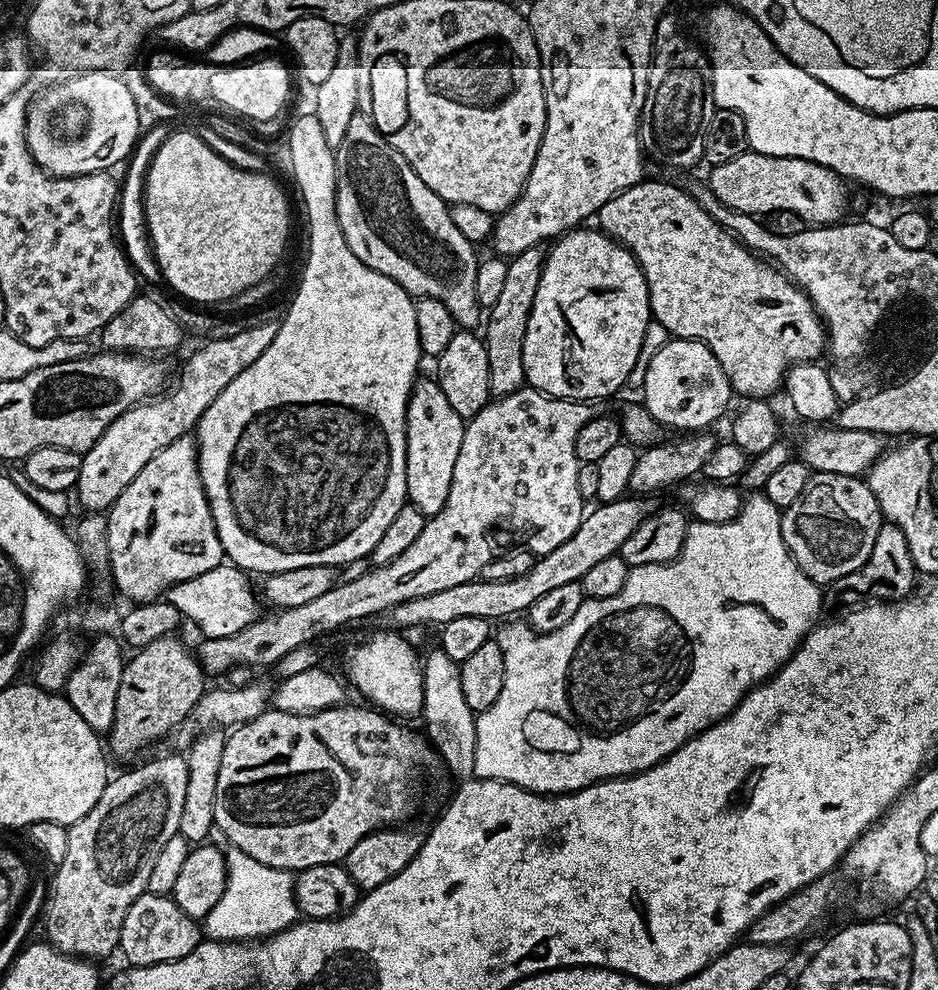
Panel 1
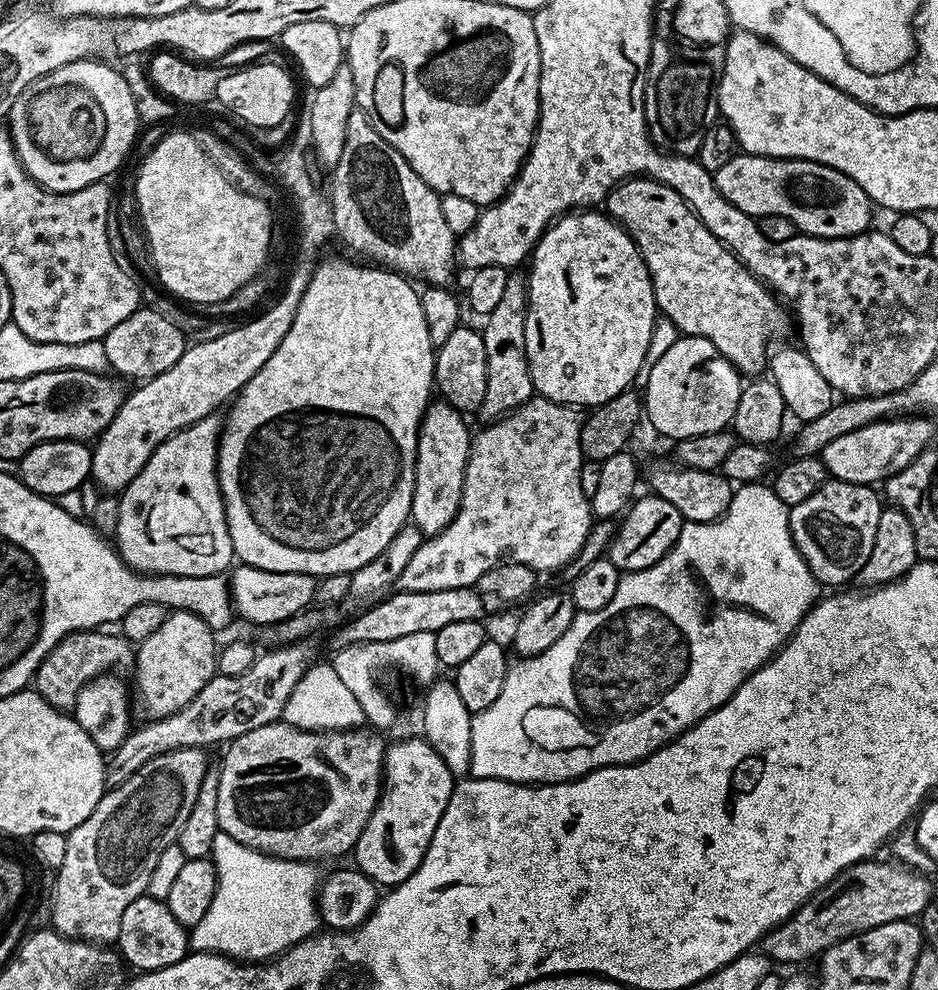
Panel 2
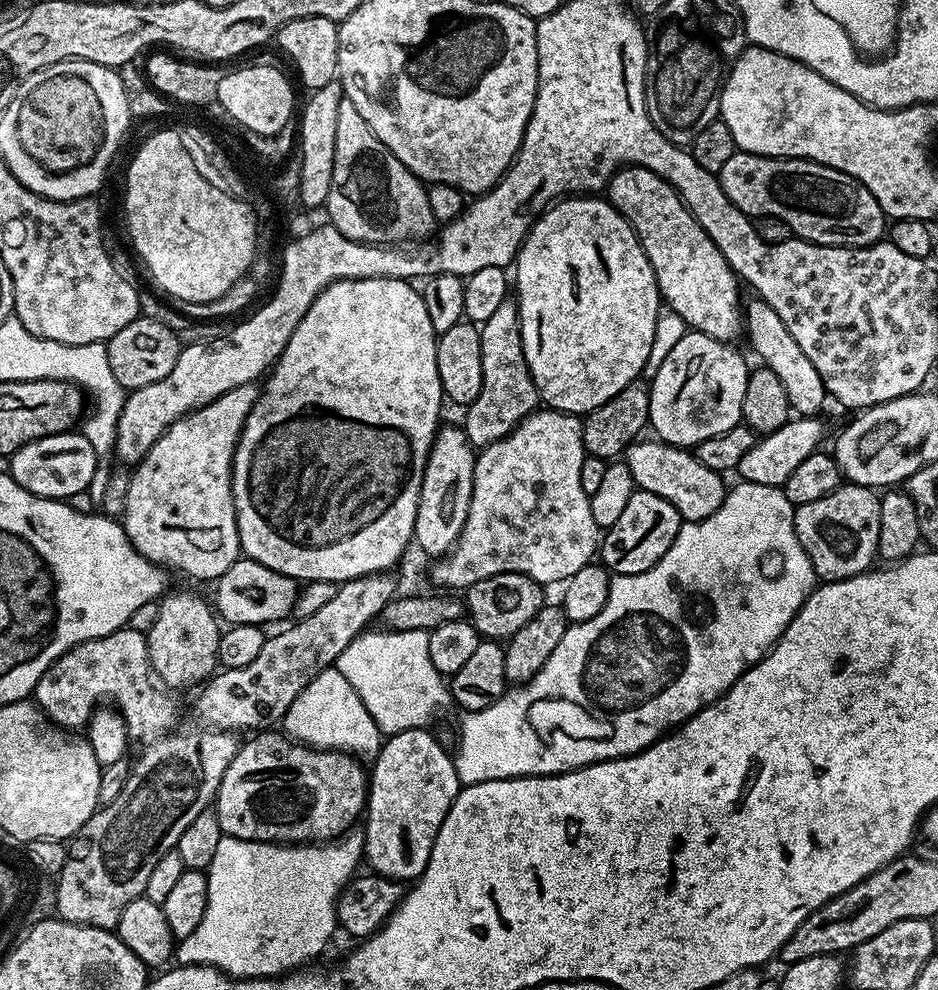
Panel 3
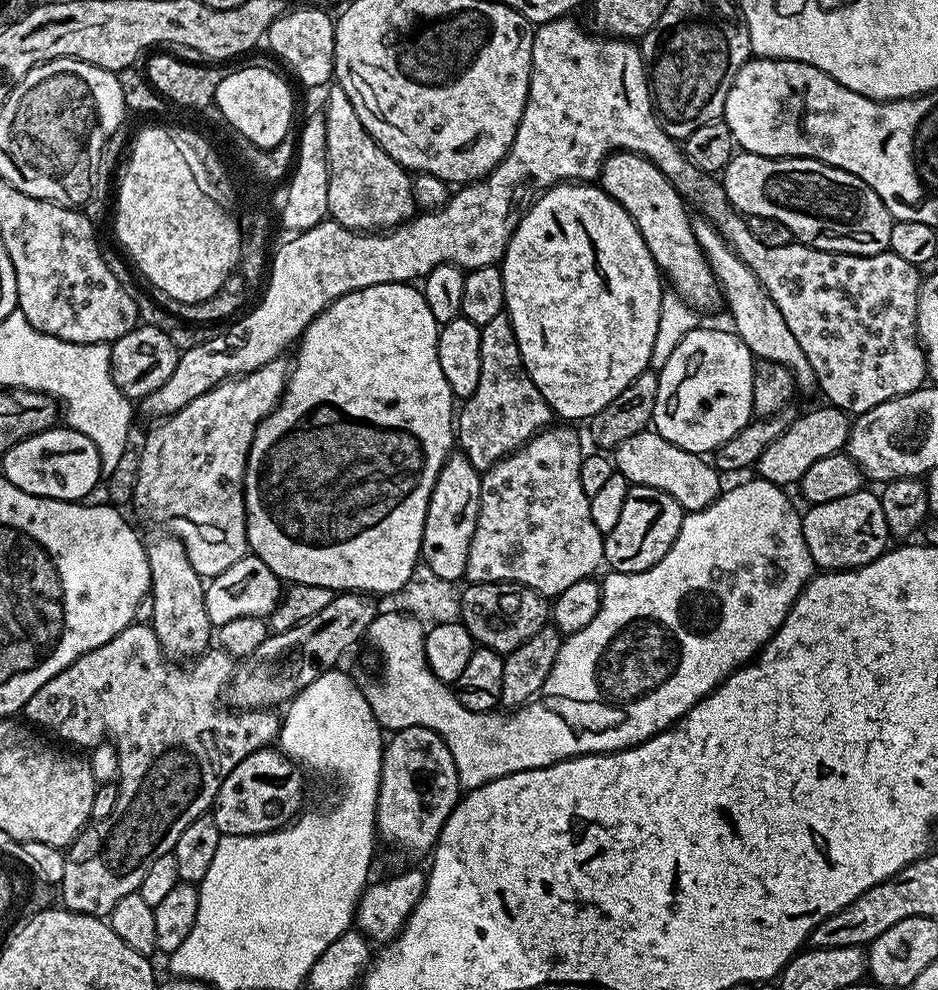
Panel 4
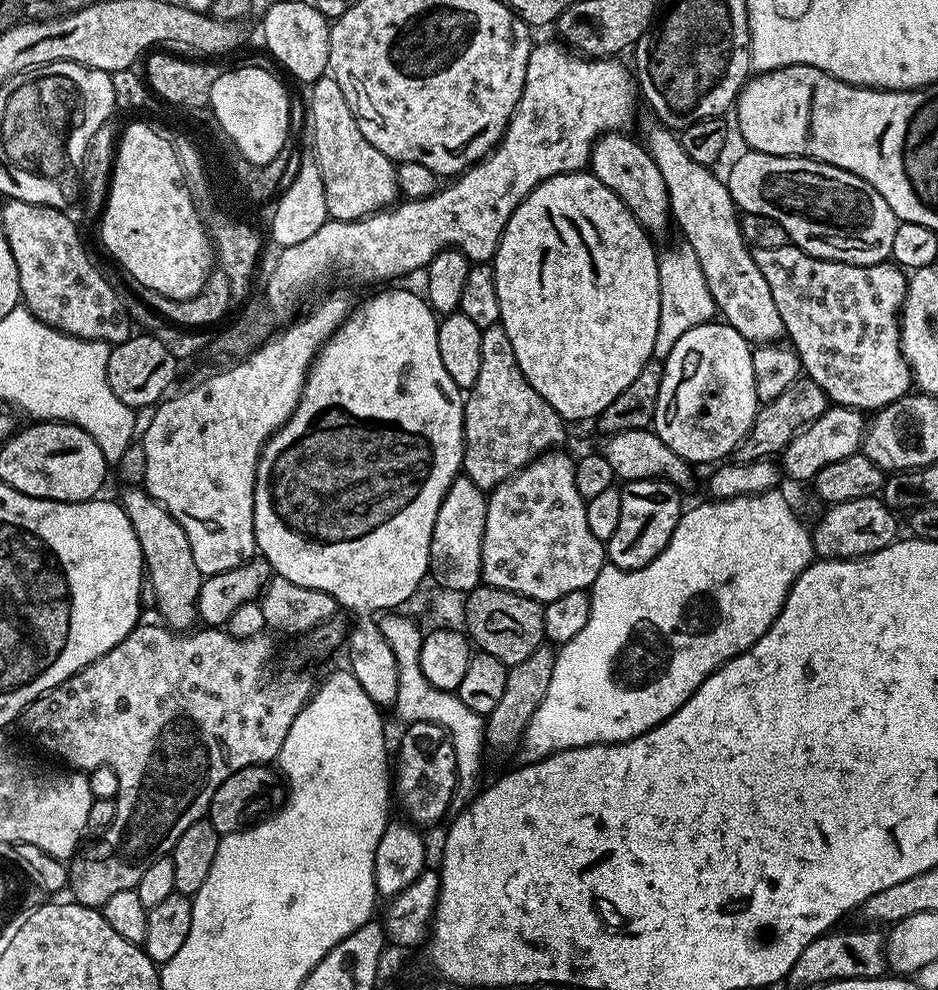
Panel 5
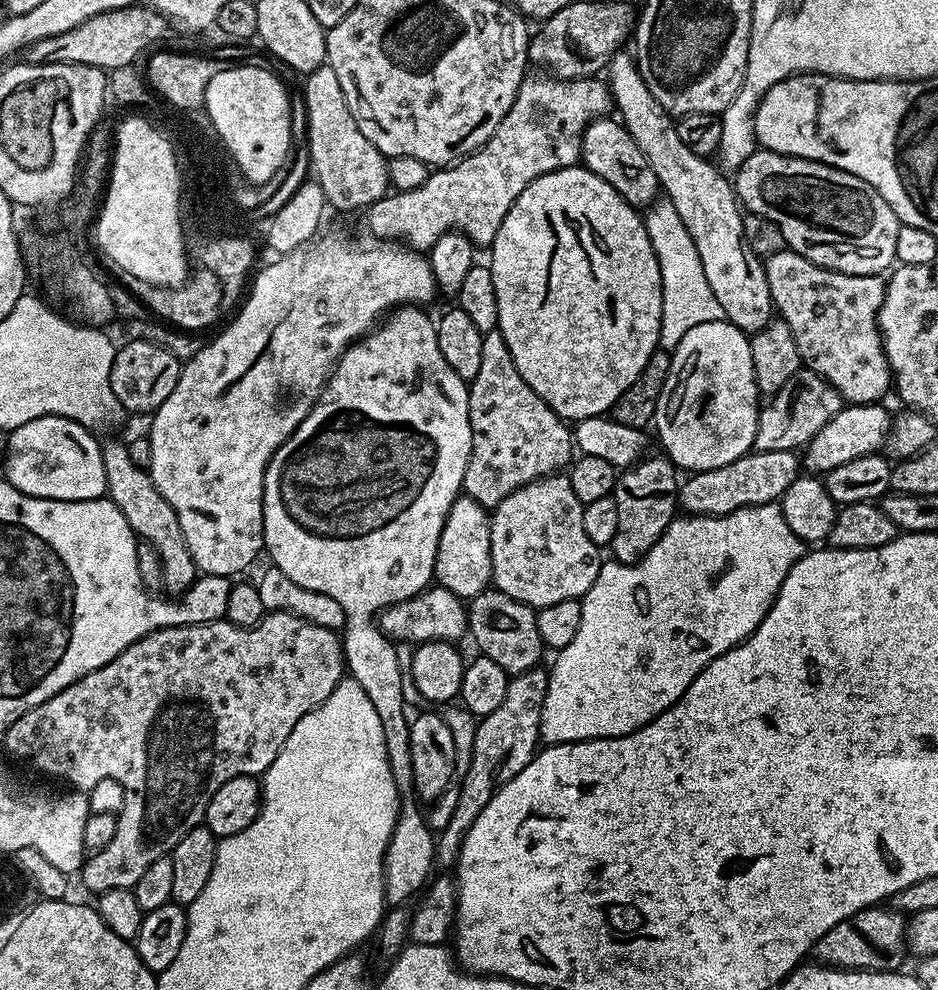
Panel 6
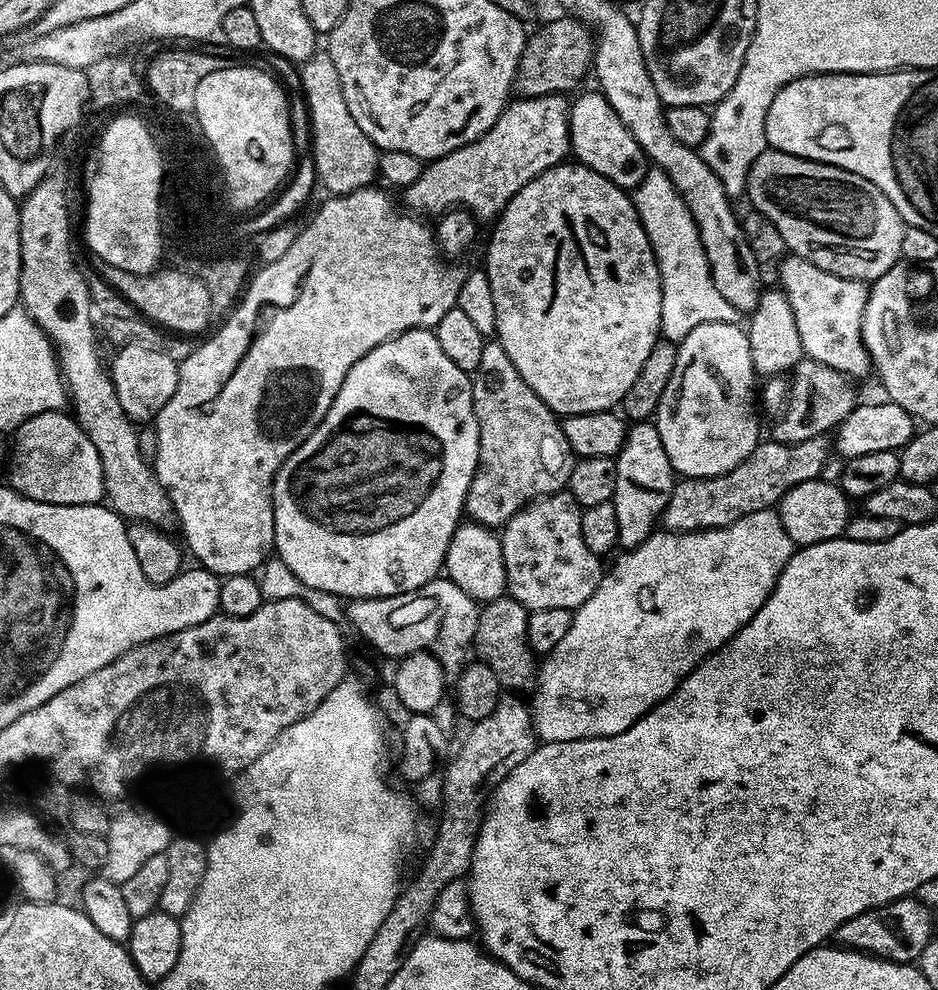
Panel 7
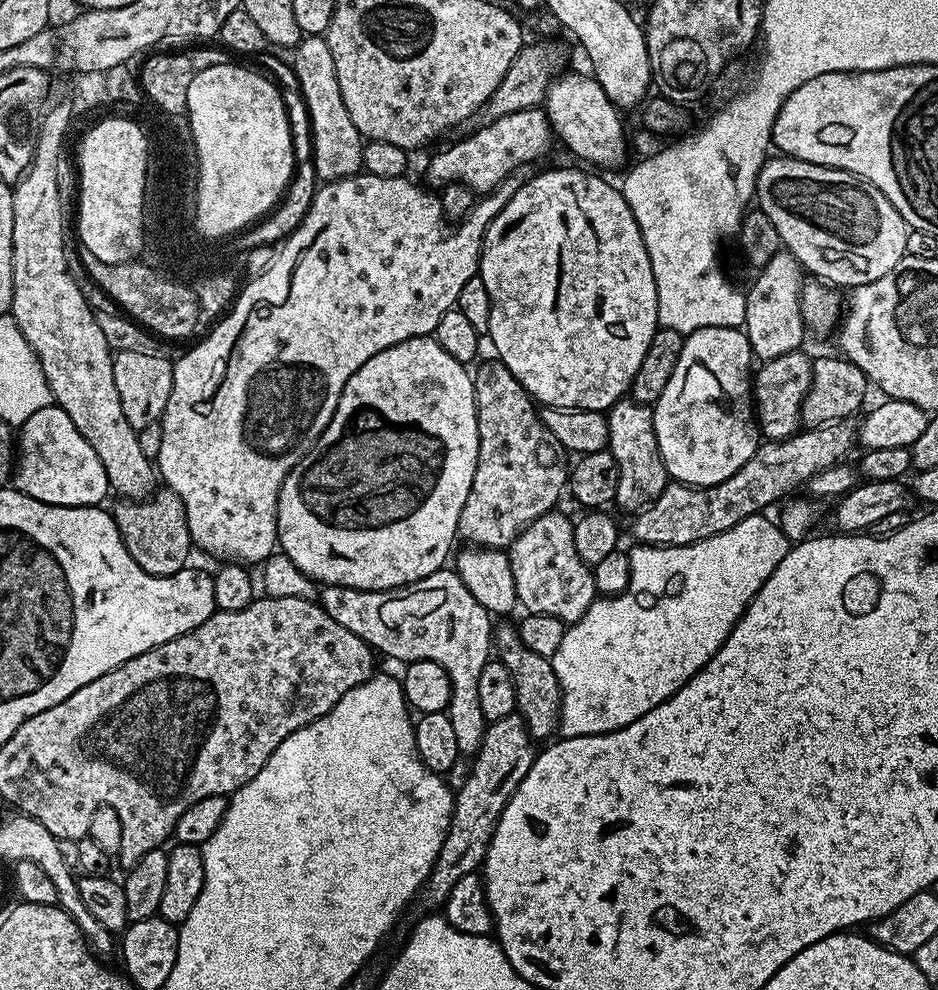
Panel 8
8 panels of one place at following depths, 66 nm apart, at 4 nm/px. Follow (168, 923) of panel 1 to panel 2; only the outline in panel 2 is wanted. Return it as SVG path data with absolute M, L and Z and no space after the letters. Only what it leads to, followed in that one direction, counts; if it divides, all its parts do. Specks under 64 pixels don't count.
M142 895L134 898L122 914L122 930L118 930L116 939L118 951L125 965L136 967L140 972L162 970L174 966L190 951L190 932L184 928L174 914L170 914L167 903L155 900L153 896Z

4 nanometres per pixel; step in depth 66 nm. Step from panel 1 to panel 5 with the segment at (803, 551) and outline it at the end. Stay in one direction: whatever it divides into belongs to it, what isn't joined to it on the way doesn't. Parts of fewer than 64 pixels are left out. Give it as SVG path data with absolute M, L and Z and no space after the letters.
M874 496L870 498L854 498L854 502L834 504L825 507L823 510L825 512L821 514L816 528L814 524L811 529L812 546L817 557L825 560L855 560L858 556L868 556L872 552L882 550L898 539L898 532L896 532L897 513L886 507L883 499Z

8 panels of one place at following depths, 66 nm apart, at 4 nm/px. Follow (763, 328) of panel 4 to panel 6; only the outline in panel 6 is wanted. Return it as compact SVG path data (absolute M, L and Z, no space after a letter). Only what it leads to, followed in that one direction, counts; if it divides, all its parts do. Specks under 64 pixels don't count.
M621 50L613 55L607 71L606 82L615 109L620 112L621 123L634 142L638 142L638 150L646 154L650 166L654 166L654 174L667 200L678 210L678 218L682 218L686 230L690 230L694 250L698 250L698 258L702 258L702 274L706 274L714 298L722 305L724 319L745 334L762 330L774 319L774 305L761 257L746 246L742 234L744 212L733 181L729 177L727 180L725 173L712 165L711 159L694 154L694 150L678 138L676 120L651 94L629 51Z

